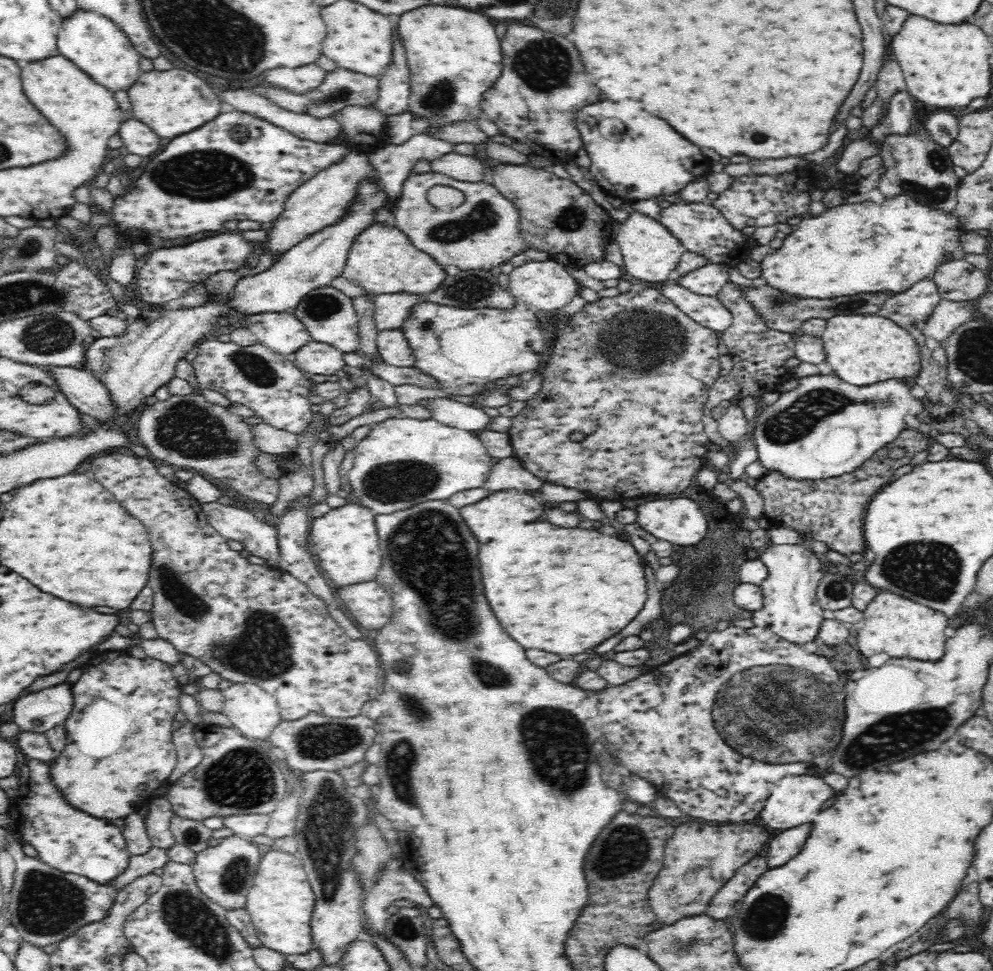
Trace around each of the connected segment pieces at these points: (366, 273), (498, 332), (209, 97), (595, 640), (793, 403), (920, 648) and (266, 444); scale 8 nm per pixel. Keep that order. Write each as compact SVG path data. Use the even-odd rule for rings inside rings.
M372 223L358 232L347 252L342 275L363 292L374 296L406 293L420 297L434 292L446 277L443 266L413 247L397 228Z
M421 300L420 302L416 302L414 306L410 306L410 308L408 308L408 312L406 312L406 318L402 320L402 324L400 324L400 326L400 332L402 332L404 339L408 344L408 347L414 354L415 362L412 366L413 370L416 370L418 372L418 375L426 375L426 377L430 379L428 385L436 390L442 390L442 393L444 393L446 397L472 397L478 394L482 394L484 386L486 386L486 384L490 384L490 382L503 384L506 378L510 378L510 376L519 376L520 374L524 374L525 372L534 371L537 368L539 361L541 360L541 355L543 352L543 333L538 326L538 319L534 318L534 313L522 304L518 304L516 307L510 310L488 307L471 308L464 310L464 308L458 308L455 306L444 306Z
M180 68L170 72L150 70L146 72L146 76L140 78L136 86L130 87L127 93L132 105L131 117L150 126L152 132L160 138L174 138L186 134L220 114L220 104L214 90L192 72Z
M546 522L522 524L520 530L506 540L492 540L490 544L480 546L478 558L484 592L494 616L526 650L540 648L558 656L582 654L632 622L648 596L648 580L634 546L596 530L558 528Z
M836 375L802 377L795 390L782 393L777 402L758 412L752 421L757 461L768 472L779 474L788 481L819 481L852 474L880 448L896 440L898 434L905 429L904 416L916 415L922 409L921 402L911 396L909 387L902 381L857 387L838 379Z
M878 589L863 614L864 622L858 627L857 644L865 656L883 652L918 660L938 660L942 656L947 638L944 630L948 628L948 618L944 613L891 590Z
M260 423L253 426L255 441L258 446L270 454L292 454L300 448L300 440L294 434L278 430L268 423Z

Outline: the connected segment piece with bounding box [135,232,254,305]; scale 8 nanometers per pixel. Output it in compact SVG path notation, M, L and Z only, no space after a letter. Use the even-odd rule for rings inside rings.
M240 232L221 233L208 240L157 249L143 260L144 266L137 271L136 286L144 300L152 304L164 305L170 300L182 298L190 288L204 284L214 274L236 272L238 268L250 267L253 260L253 247Z

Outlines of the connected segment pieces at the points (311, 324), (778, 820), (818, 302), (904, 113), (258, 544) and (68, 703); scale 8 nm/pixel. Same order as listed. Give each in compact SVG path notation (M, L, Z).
M328 286L310 292L295 308L293 315L304 324L312 342L332 346L344 354L360 352L361 330L350 297Z
M788 774L788 776L782 776L780 780L774 780L770 782L770 794L766 798L766 810L762 812L762 822L764 826L779 831L786 831L800 824L808 824L808 822L814 822L814 818L818 816L822 804L826 800L830 800L834 796L834 790L818 776L796 776L796 774Z
M754 284L754 286L736 285L742 299L754 309L754 313L766 324L767 328L780 333L798 333L802 323L813 318L829 321L834 316L874 315L880 301L886 299L887 294L858 294L858 296L845 296L842 298L806 298L796 296L780 290L771 284Z
M898 88L898 90L894 90L890 96L889 111L884 122L870 130L872 138L879 142L886 132L908 131L912 126L917 105L917 101L907 89Z
M218 501L201 503L201 509L206 515L207 524L222 538L242 543L252 555L263 558L266 565L278 565L278 534L253 509L245 510Z
M70 683L26 692L14 703L14 719L21 730L43 733L62 725L73 709Z

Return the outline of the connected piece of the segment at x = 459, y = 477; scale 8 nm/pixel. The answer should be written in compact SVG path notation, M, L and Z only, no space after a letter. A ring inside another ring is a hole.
M398 417L371 426L368 436L357 443L344 477L360 505L382 514L406 510L414 502L448 501L456 492L482 488L492 468L492 457L476 432L446 426L432 418Z

